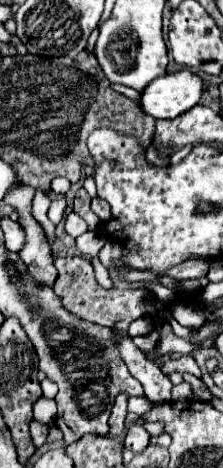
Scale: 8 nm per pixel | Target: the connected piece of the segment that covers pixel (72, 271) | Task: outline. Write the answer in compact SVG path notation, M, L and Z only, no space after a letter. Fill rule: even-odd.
M61 256L61 258L55 258L55 268L59 270L59 278L55 280L53 290L61 298L63 308L67 308L73 316L77 316L81 320L101 324L111 330L125 332L129 328L129 324L141 316L151 316L155 320L155 324L167 322L171 318L173 302L161 302L147 288L137 288L137 290L121 290L121 288L105 290L105 288L101 288L95 280L93 266L85 258Z

